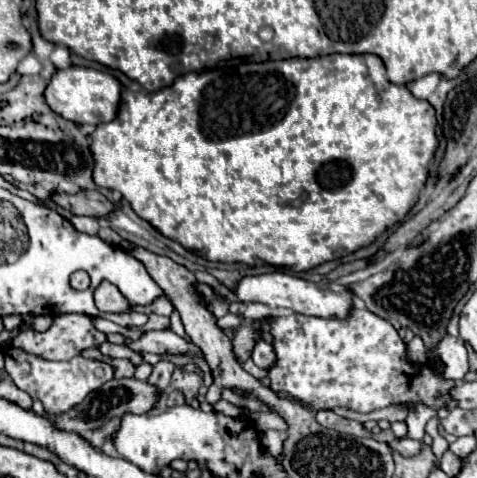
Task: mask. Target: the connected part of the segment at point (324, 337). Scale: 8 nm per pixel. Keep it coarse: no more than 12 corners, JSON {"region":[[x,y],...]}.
{"region":[[369,310],[271,322],[271,390],[309,410],[441,408],[415,366]]}

